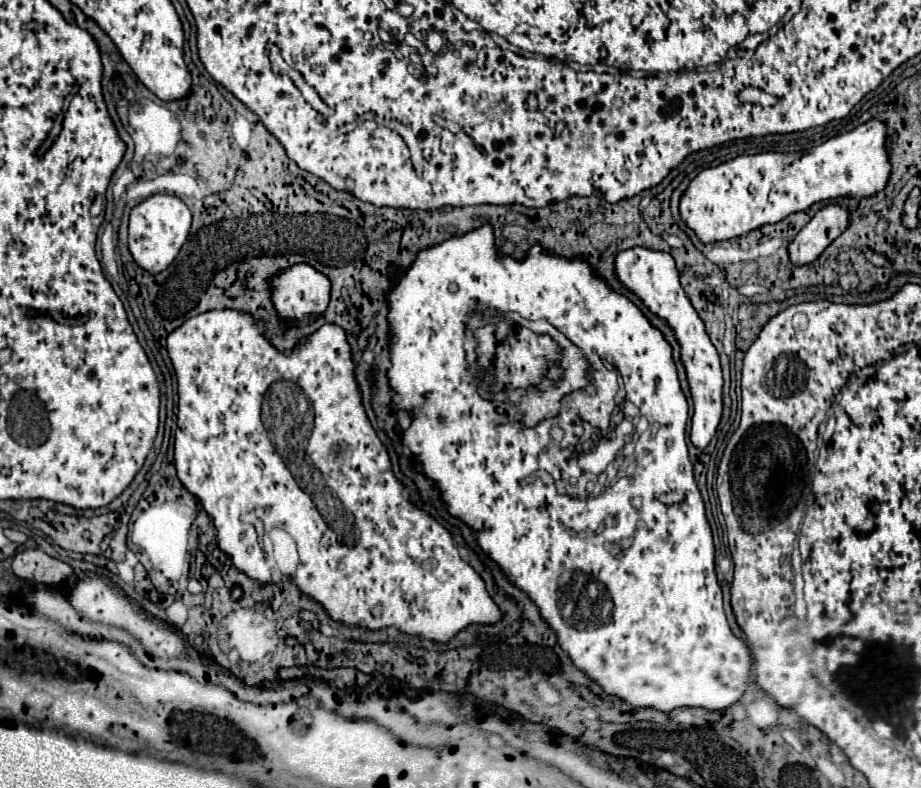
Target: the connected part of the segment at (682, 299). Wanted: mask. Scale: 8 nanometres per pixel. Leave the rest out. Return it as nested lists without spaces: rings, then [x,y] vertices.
[[[634,247],[634,249],[626,249],[616,255],[614,273],[616,273],[618,281],[648,307],[650,313],[662,317],[674,331],[674,337],[680,345],[680,359],[686,369],[692,401],[694,401],[690,441],[694,447],[704,449],[710,443],[710,439],[714,437],[716,427],[722,417],[722,369],[720,369],[718,351],[710,343],[710,337],[706,335],[702,319],[694,311],[690,299],[686,297],[686,293],[680,285],[674,259],[668,253]]]

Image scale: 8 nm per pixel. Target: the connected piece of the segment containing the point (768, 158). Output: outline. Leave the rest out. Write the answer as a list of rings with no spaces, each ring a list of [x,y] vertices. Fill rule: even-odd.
[[[870,119],[808,153],[740,155],[716,167],[702,169],[682,193],[678,209],[682,221],[702,243],[716,243],[740,237],[768,223],[778,223],[790,213],[806,211],[818,201],[872,197],[886,187],[888,179],[890,159],[886,149],[886,123]]]

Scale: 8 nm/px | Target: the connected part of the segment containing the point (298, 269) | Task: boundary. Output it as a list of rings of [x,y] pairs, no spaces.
[[[306,263],[286,269],[272,281],[272,303],[276,311],[286,319],[312,321],[316,315],[324,313],[328,301],[330,301],[330,279]]]

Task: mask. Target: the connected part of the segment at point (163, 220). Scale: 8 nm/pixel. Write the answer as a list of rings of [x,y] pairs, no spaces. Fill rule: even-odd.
[[[154,195],[132,209],[128,225],[128,247],[136,265],[158,275],[166,269],[184,245],[192,225],[190,209],[174,195]]]

